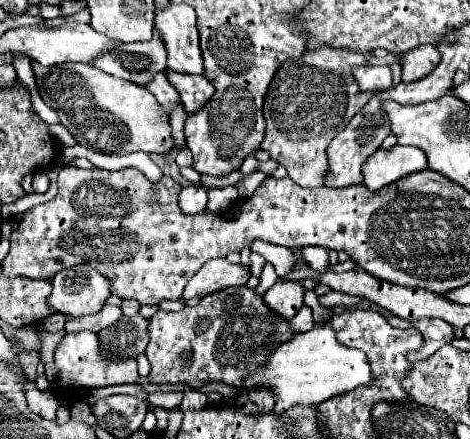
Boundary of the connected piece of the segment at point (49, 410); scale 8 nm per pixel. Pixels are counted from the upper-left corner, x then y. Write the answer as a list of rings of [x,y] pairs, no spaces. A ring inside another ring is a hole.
[[[28,383],[24,385],[24,391],[26,391],[26,399],[28,399],[28,407],[32,411],[36,411],[38,415],[42,415],[44,419],[50,419],[54,421],[56,417],[56,409],[60,407],[60,401],[56,395],[52,395],[50,391],[40,391],[36,385]]]

